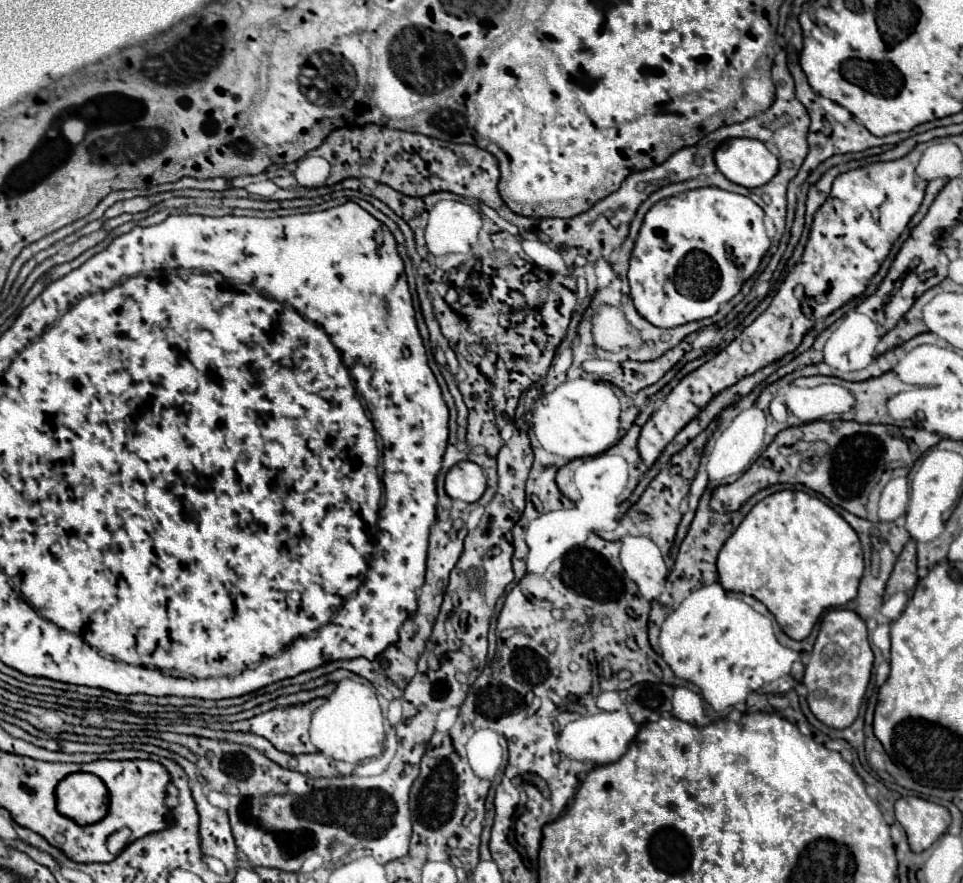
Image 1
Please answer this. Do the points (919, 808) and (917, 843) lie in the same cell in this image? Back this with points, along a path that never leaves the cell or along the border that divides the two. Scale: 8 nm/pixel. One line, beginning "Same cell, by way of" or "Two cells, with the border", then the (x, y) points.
Same cell, by way of (918, 826)

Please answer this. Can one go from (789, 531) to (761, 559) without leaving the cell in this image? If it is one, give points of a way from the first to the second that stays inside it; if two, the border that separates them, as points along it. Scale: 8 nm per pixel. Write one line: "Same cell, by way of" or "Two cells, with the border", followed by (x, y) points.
Same cell, by way of (785, 540), (761, 548)

